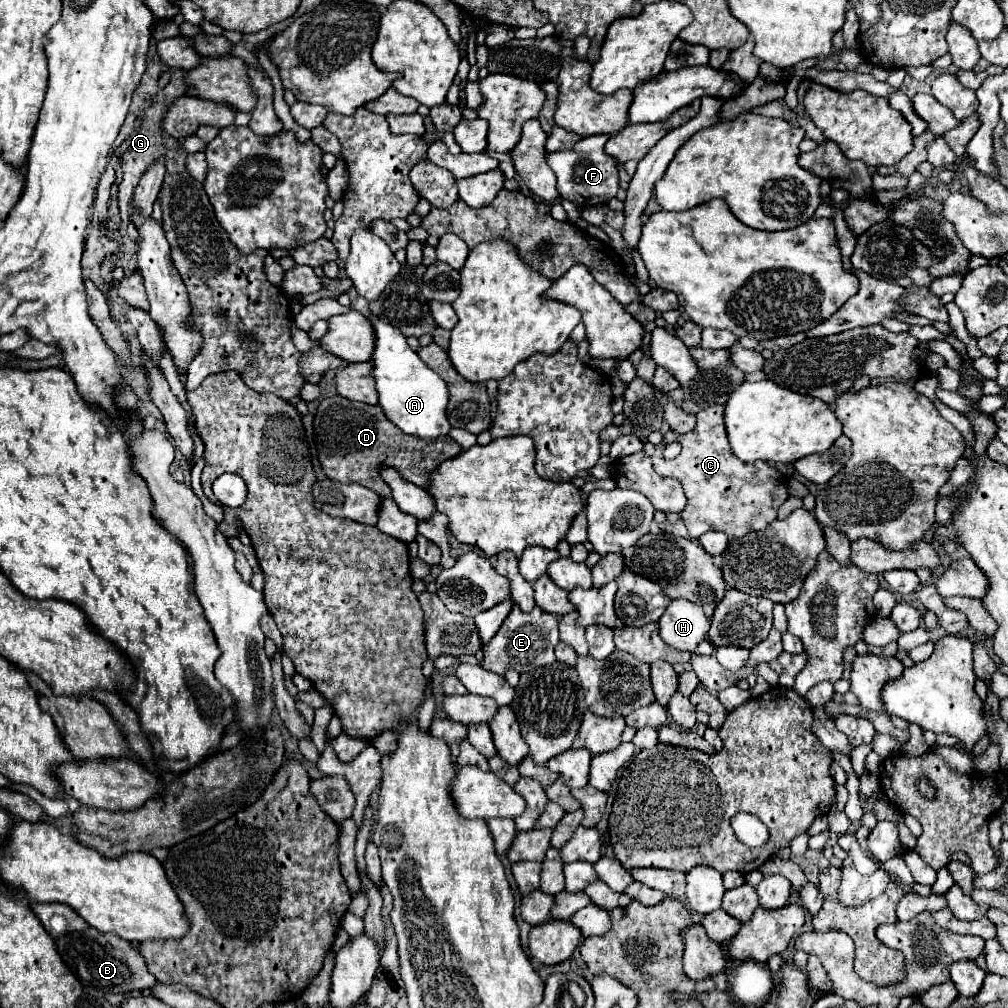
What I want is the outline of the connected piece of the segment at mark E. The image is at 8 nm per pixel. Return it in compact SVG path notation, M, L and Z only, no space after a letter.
M514 604L512 612L500 626L498 634L490 640L490 644L486 648L482 648L484 660L480 664L486 670L492 670L496 674L504 674L508 670L532 672L534 668L542 668L556 660L556 656L554 656L556 644L558 644L558 616L556 614L546 614L540 608L534 608L532 612L524 614Z

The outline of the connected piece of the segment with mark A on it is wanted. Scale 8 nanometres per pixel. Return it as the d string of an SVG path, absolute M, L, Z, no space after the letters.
M376 316L370 320L376 330L376 350L372 356L376 390L380 396L380 408L388 420L396 424L404 434L412 434L424 440L448 436L452 426L446 416L446 406L450 400L446 382L434 370L430 370L414 350L410 350L406 336L398 328L378 320Z

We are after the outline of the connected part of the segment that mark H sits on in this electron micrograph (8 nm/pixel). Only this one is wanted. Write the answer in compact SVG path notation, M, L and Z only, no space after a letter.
M672 600L658 620L658 626L660 636L668 646L694 652L696 646L708 636L710 620L698 604L688 600Z

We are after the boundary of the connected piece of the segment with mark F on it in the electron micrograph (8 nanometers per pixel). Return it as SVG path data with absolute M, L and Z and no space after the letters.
M588 136L582 138L572 150L548 152L548 164L558 178L560 198L574 202L578 208L594 208L608 204L618 192L618 168L616 158L604 154L604 144L608 136Z

